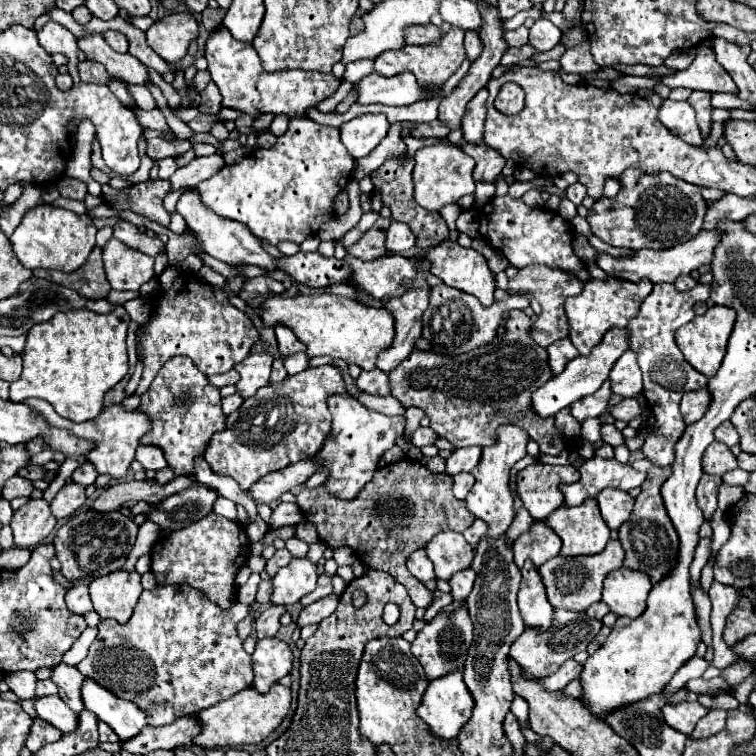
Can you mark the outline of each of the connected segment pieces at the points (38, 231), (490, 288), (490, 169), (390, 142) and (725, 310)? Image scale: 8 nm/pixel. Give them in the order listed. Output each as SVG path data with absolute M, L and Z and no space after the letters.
M39 204L25 212L21 224L11 234L13 250L19 258L19 262L25 268L49 268L49 270L63 270L63 272L75 272L91 254L95 246L95 234L97 228L91 220L91 216L75 214L65 208L57 208L51 204Z
M445 240L439 246L431 248L425 256L431 262L431 274L439 276L447 286L453 286L461 292L467 292L475 296L483 306L491 306L495 302L493 292L495 292L495 274L491 272L487 260L483 254L479 254L473 248L461 248L457 242Z
M483 142L465 144L463 152L475 160L475 170L473 170L475 182L495 182L495 178L501 174L505 166L505 158L493 148L485 146Z
M409 121L391 124L391 128L387 132L387 138L381 140L381 144L367 158L357 160L355 170L353 170L353 178L361 180L363 176L367 176L367 174L375 172L377 168L381 168L387 160L391 160L391 158L403 158L405 152L407 152L407 144L401 138L401 130L409 128L411 125L412 123Z
M709 306L705 314L695 316L689 324L681 326L675 332L675 342L679 346L679 350L683 352L685 360L699 370L701 374L705 374L707 378L717 374L717 368L721 366L721 360L725 356L725 348L727 348L727 338L733 330L733 322L735 322L735 310L729 306Z

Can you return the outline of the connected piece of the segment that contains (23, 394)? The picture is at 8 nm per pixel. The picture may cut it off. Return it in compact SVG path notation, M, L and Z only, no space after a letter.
M115 306L115 310L107 314L97 314L89 308L57 312L57 316L53 316L51 320L35 324L27 332L27 344L23 350L23 372L19 380L11 382L9 400L23 402L25 398L35 396L47 400L63 418L69 418L73 422L93 420L103 408L103 394L127 374L127 326L129 316L123 306Z

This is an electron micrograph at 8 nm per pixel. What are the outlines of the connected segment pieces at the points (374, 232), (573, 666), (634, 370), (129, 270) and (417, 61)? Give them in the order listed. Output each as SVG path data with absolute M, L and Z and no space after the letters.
M379 218L373 228L369 228L363 238L359 242L353 244L353 248L349 248L347 252L361 258L361 260L377 260L387 256L387 248L385 248L385 234L387 228L391 224L391 218Z
M567 660L555 674L551 674L551 676L545 676L543 680L541 680L541 684L543 684L543 688L545 690L549 690L549 692L557 692L557 690L561 690L561 688L565 688L571 680L575 680L575 678L579 678L579 674L581 674L581 664L577 664L575 660Z
M627 350L611 368L609 374L611 390L613 394L619 394L623 398L637 398L643 392L641 384L641 370L637 366L637 354L633 350Z
M111 238L103 246L103 262L107 280L115 290L139 290L155 276L155 258L125 246L117 238Z
M453 28L445 34L445 38L439 44L427 44L427 46L405 46L401 50L389 50L377 56L375 60L375 72L381 76L397 76L401 72L415 74L421 88L429 86L443 86L451 74L457 72L457 68L465 60L465 48L463 48L463 32L461 28Z

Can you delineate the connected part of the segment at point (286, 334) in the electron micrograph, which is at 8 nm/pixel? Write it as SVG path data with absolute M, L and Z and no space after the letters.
M275 326L275 334L277 334L277 344L281 350L281 356L289 356L289 354L297 354L297 352L305 352L305 344L301 344L297 340L297 336L293 334L291 328L287 326Z

